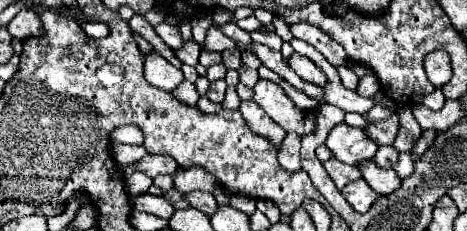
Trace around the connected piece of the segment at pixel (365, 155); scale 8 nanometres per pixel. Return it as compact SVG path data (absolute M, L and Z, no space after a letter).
M339 123L331 129L325 145L335 159L347 165L357 165L359 161L371 159L377 153L377 143L371 141L363 129L349 127L345 123Z

